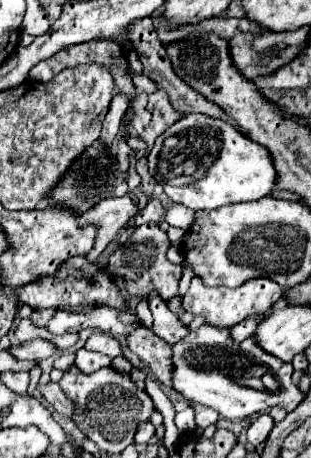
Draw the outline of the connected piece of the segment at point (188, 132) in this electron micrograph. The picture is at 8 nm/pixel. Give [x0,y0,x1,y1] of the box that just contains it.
[147,113,277,211]

